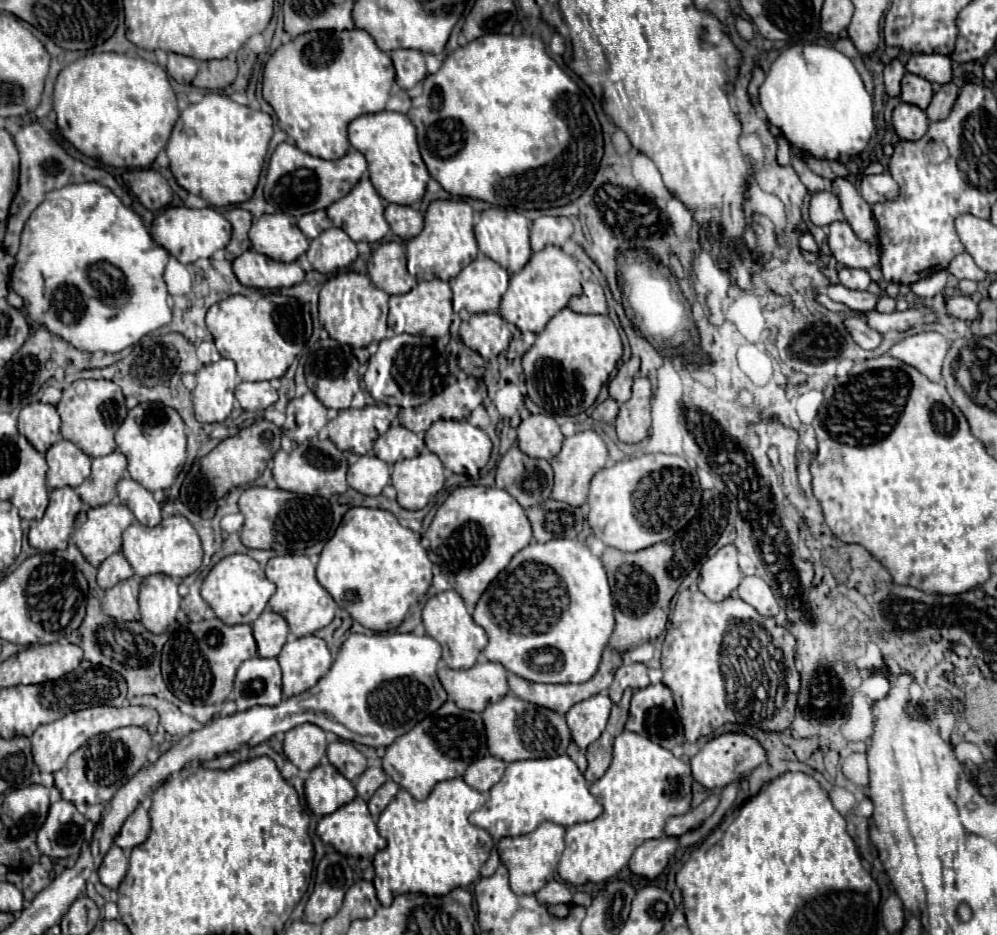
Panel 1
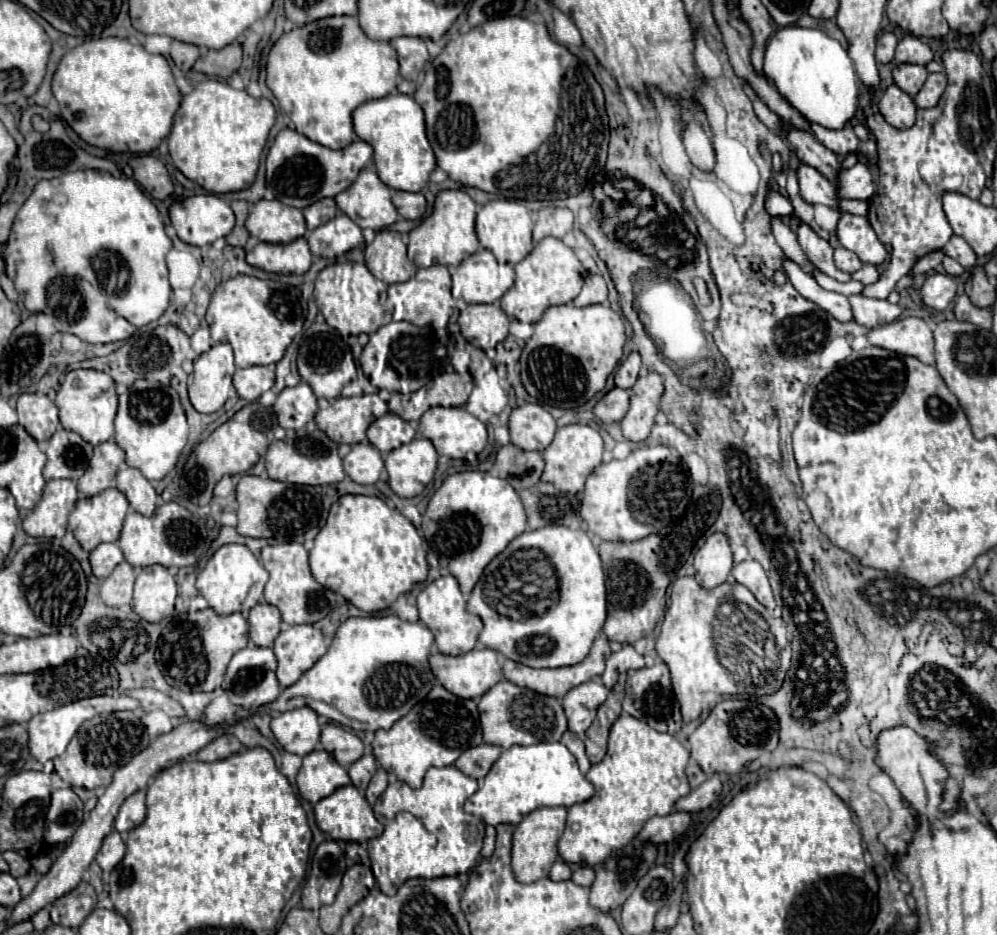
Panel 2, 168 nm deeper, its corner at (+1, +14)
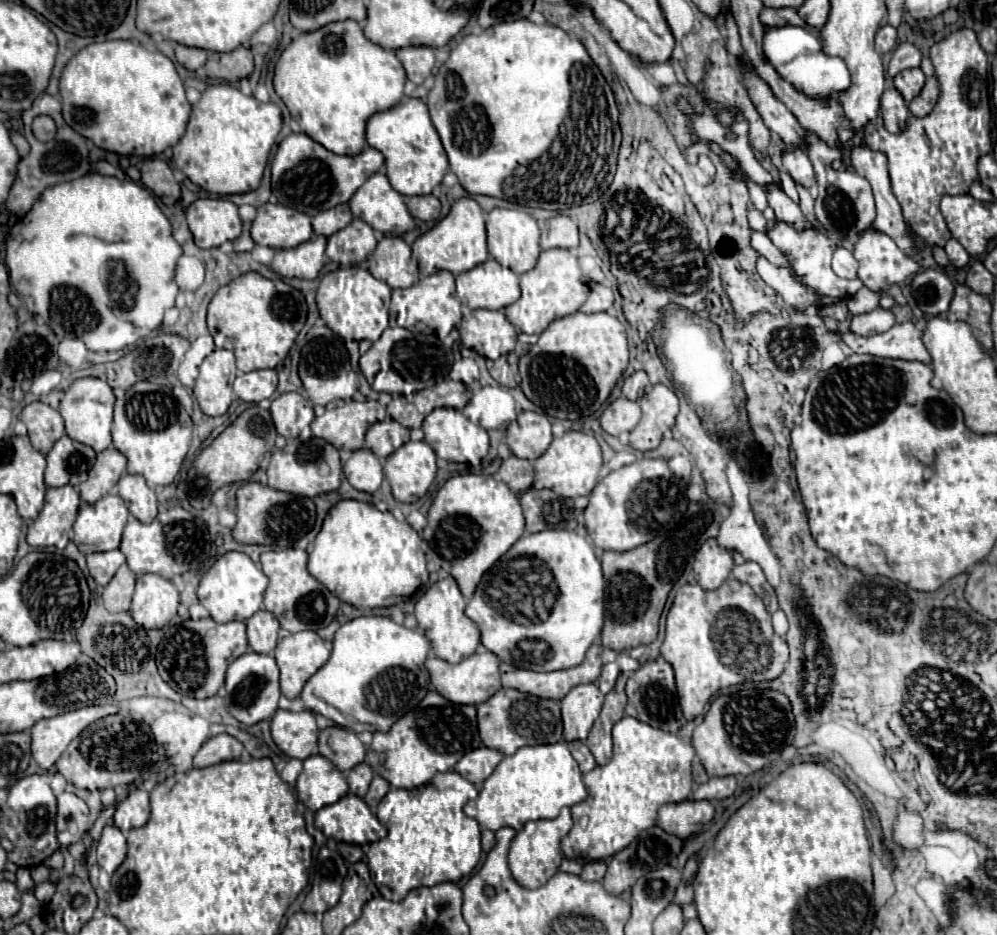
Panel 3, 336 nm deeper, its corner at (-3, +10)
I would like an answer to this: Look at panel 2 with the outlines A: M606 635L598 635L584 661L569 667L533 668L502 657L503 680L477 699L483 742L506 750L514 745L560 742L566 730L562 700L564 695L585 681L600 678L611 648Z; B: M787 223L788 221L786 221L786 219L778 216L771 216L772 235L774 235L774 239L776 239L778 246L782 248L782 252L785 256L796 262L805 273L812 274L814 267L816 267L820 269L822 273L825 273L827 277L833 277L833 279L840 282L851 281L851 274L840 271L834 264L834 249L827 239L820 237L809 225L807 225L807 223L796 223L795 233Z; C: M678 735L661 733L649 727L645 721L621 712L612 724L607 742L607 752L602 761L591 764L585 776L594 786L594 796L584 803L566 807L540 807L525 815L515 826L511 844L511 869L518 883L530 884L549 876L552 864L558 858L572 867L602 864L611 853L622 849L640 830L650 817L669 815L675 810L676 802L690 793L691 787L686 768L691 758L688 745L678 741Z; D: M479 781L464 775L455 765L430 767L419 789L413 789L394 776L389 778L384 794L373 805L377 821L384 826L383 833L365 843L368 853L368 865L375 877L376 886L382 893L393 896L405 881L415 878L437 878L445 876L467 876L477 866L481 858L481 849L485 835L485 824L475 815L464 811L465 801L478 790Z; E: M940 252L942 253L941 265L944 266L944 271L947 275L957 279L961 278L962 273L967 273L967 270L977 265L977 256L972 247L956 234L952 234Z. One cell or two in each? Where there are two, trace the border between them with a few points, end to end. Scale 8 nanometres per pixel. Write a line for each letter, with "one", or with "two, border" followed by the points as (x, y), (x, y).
A: two, border (504, 679), (542, 694), (554, 696), (561, 701)
B: two, border (795, 233), (801, 250), (813, 267)
C: two, border (567, 808), (565, 825), (556, 843), (559, 857)
D: one
E: two, border (942, 255), (951, 256), (967, 269)

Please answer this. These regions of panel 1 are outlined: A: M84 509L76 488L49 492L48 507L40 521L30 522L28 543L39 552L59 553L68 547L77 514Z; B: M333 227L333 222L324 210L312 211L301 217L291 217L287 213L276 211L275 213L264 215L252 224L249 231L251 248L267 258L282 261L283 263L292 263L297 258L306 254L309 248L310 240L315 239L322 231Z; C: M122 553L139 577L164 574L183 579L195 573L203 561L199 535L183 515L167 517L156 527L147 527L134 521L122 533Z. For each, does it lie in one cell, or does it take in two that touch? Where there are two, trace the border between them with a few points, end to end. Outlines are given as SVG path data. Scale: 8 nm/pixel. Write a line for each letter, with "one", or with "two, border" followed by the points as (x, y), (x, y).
A: one
B: two, border (296, 218), (296, 225), (310, 239)
C: one

